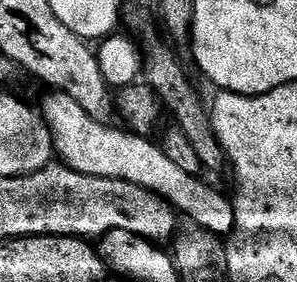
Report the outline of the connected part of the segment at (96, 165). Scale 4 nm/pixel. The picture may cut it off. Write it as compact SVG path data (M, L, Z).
M48 93L42 114L52 134L55 154L65 167L83 175L125 179L142 189L150 189L150 193L161 195L176 208L185 220L202 225L202 229L215 235L228 237L235 231L236 211L232 208L232 199L224 196L218 188L211 187L207 178L191 175L179 165L173 165L159 142L143 139L116 125L107 127L94 121L94 117L90 117L86 109L68 95Z

